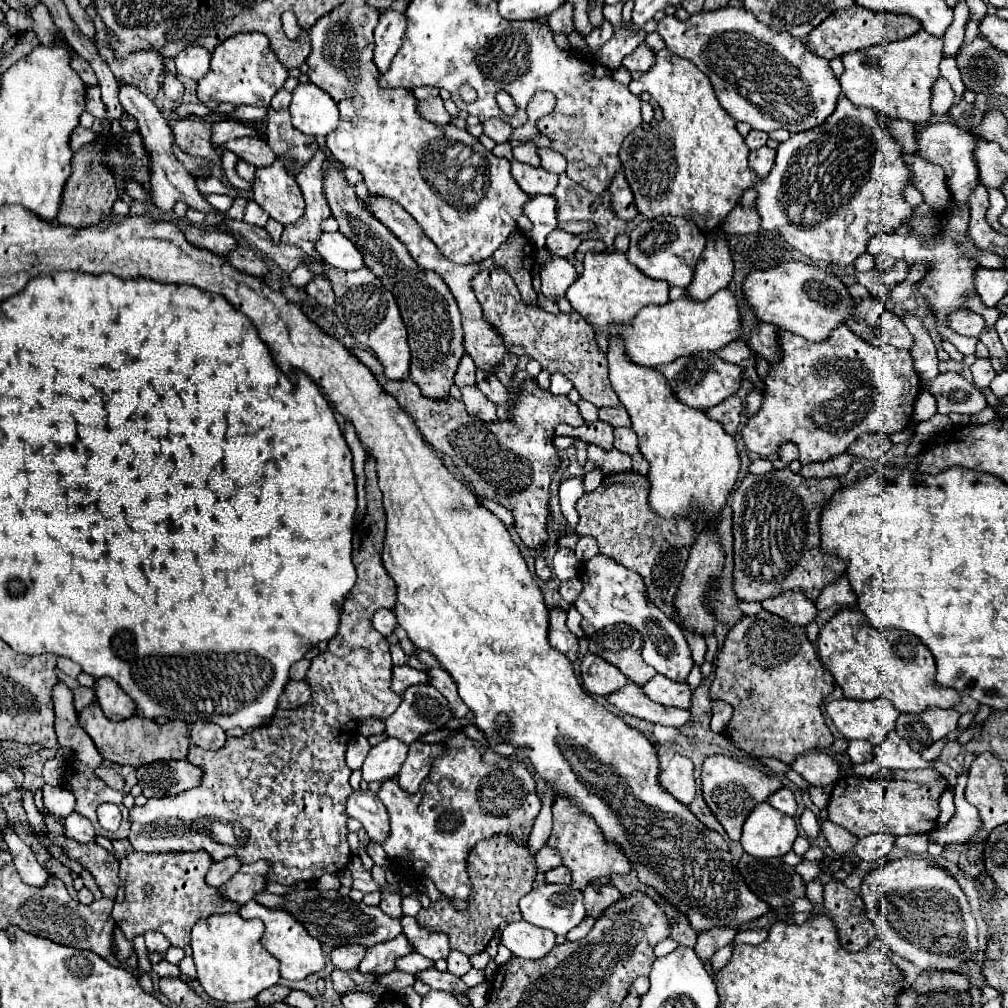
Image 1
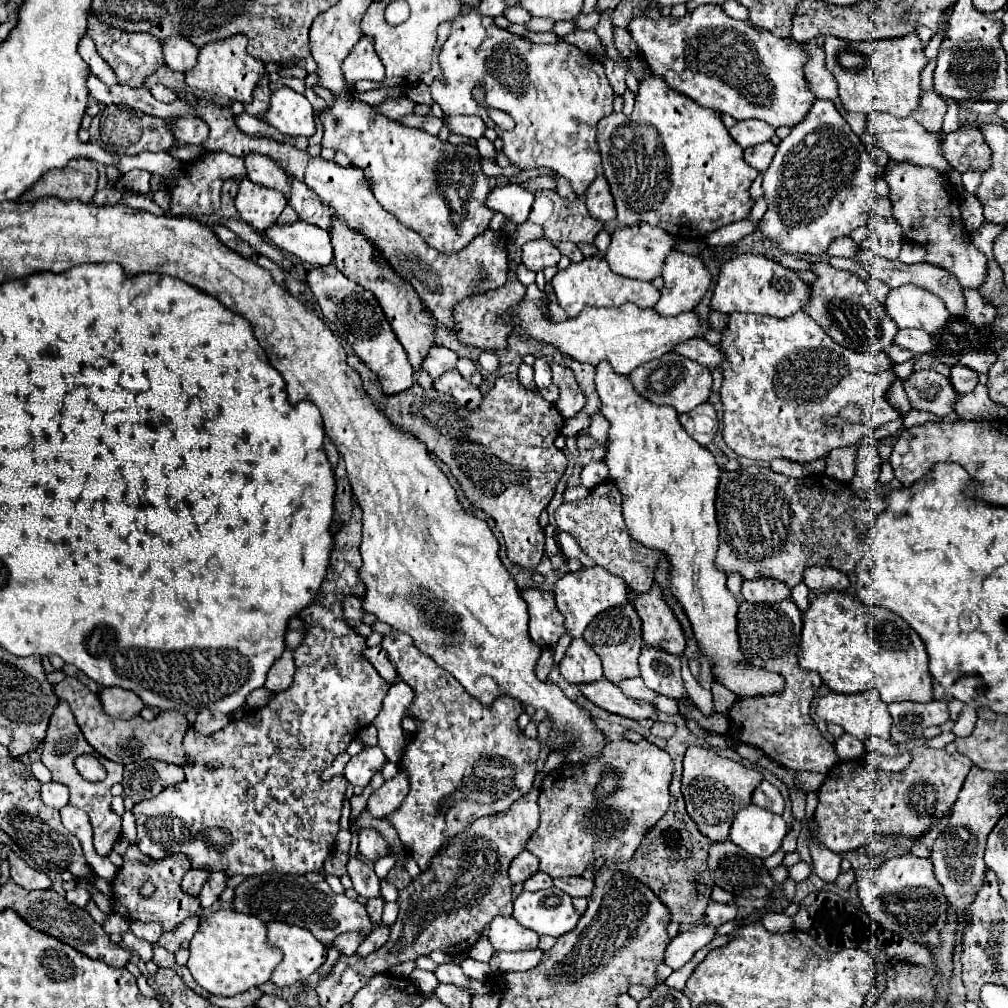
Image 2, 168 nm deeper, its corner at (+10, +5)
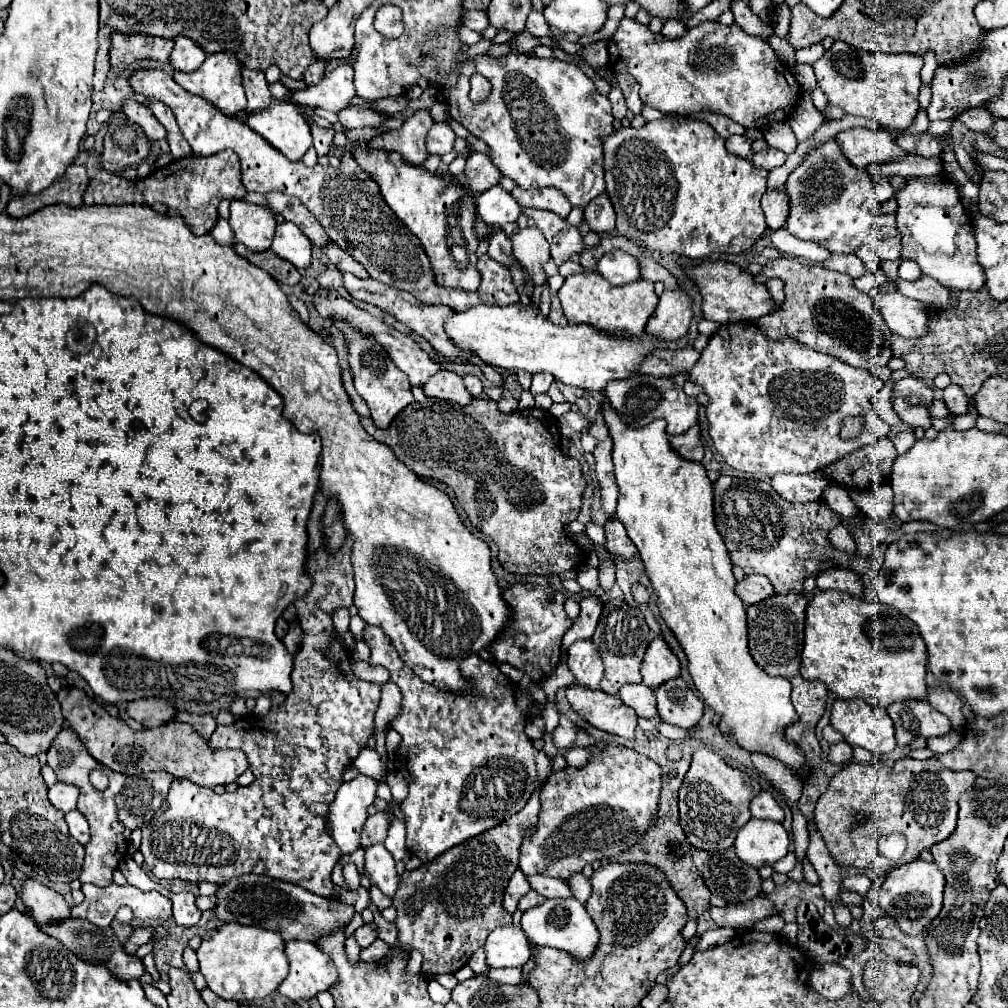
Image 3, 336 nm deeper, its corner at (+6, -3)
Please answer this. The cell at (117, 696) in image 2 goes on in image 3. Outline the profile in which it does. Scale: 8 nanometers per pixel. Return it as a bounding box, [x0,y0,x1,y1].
[126,698,178,728]

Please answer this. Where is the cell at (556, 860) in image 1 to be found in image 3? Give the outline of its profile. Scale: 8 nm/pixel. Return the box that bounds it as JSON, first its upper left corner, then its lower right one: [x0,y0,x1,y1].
[502,870,530,914]

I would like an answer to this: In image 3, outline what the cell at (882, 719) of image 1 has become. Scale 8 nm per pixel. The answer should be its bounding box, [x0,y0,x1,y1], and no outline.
[830,700,896,754]

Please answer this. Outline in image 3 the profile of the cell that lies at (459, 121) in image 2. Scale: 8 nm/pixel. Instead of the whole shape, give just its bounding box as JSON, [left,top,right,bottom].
[426,122,454,156]

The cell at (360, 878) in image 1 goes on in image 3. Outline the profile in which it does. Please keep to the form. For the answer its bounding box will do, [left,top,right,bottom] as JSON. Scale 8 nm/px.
[370,884,392,910]

